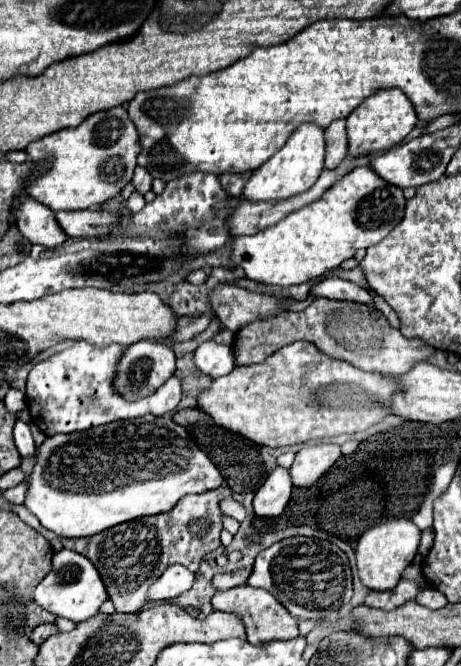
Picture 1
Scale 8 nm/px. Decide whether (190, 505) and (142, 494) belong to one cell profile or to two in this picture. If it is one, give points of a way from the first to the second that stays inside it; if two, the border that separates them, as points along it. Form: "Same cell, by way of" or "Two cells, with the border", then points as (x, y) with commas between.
Two cells, with the border (102, 531), (126, 521), (139, 519), (140, 517), (159, 515), (163, 512), (167, 513), (186, 495), (202, 494), (224, 485)

